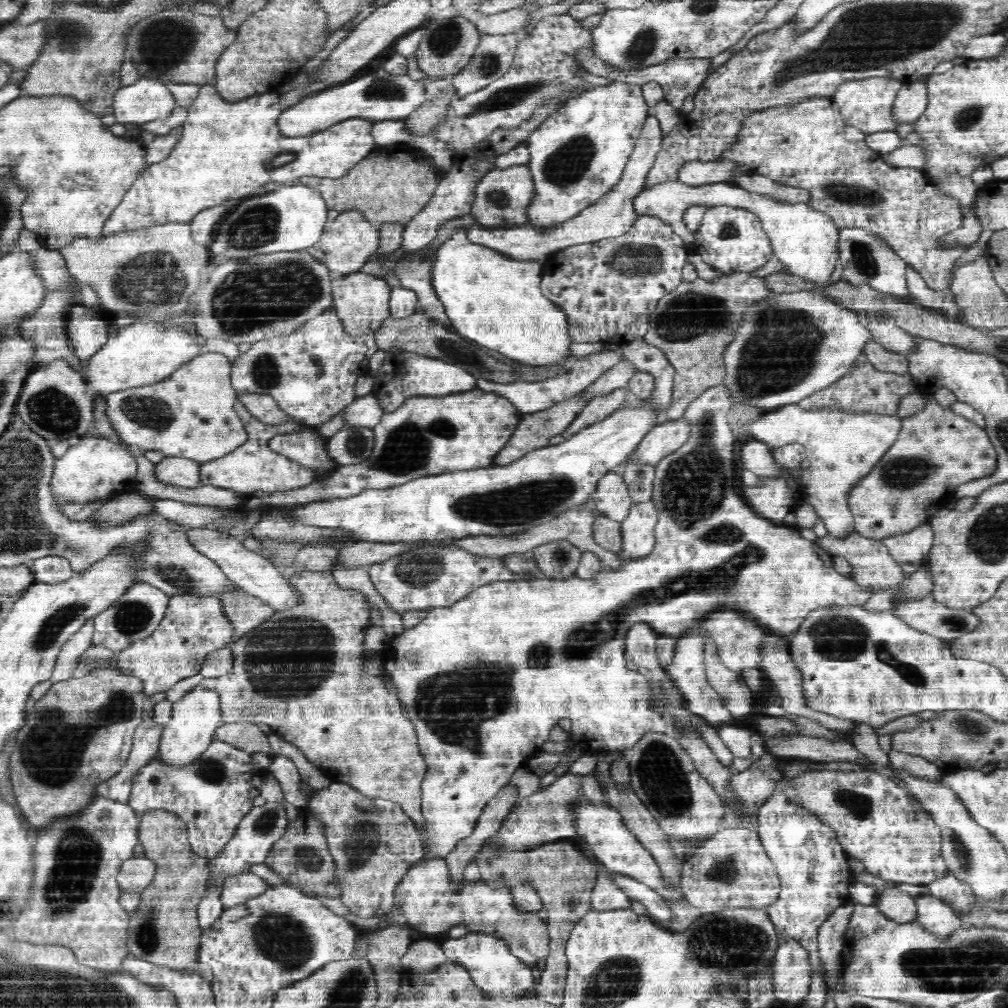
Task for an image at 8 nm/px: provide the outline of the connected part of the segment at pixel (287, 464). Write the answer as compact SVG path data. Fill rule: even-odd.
M237 401L233 410L242 422L245 432L248 433L247 441L236 452L208 463L202 463L202 484L216 486L230 490L243 497L250 497L256 490L267 493L292 490L310 484L317 478L317 468L302 465L300 461L290 459L281 453L269 448L269 440L276 435L301 435L304 430L300 424L286 424L286 426L270 426L262 423L256 416L250 413L248 406Z

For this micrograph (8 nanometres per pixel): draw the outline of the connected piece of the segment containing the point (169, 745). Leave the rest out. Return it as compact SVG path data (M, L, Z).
M201 683L190 688L180 700L173 703L171 717L165 724L159 744L158 755L170 764L190 764L200 756L215 736L215 730L223 723L222 701L220 693L206 688Z

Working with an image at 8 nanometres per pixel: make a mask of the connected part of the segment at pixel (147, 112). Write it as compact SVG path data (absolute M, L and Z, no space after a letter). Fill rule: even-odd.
M138 79L134 84L127 87L120 87L113 96L113 114L116 122L120 124L137 124L150 122L151 120L164 120L172 114L177 106L174 93L161 80Z

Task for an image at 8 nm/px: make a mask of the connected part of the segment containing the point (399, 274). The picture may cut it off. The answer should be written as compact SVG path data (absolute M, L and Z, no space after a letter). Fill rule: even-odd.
M444 238L442 242L436 242L436 244L426 244L418 250L403 250L387 253L377 254L376 267L380 267L382 271L398 278L400 286L411 288L415 290L418 295L417 310L425 312L431 318L441 320L445 326L451 326L448 315L445 311L444 303L440 300L437 295L436 289L433 285L433 272L434 265L438 256L438 251L445 246L449 238Z

